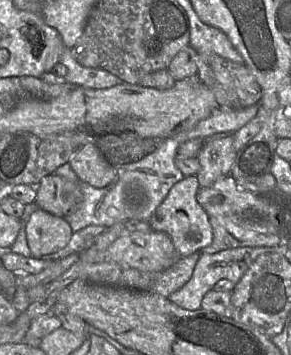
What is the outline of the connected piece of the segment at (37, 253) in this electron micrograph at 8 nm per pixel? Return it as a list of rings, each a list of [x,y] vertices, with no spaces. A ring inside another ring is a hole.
[[[41,209],[33,212],[25,226],[27,245],[34,258],[56,253],[69,243],[72,229],[64,218]]]

